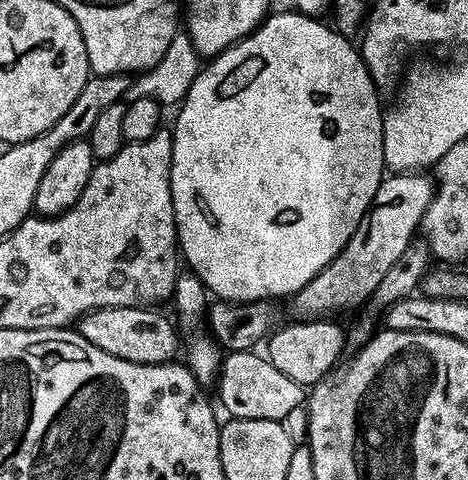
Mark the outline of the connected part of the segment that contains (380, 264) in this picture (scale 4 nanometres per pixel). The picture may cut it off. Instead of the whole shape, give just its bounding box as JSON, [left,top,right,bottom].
[291,173,435,320]

